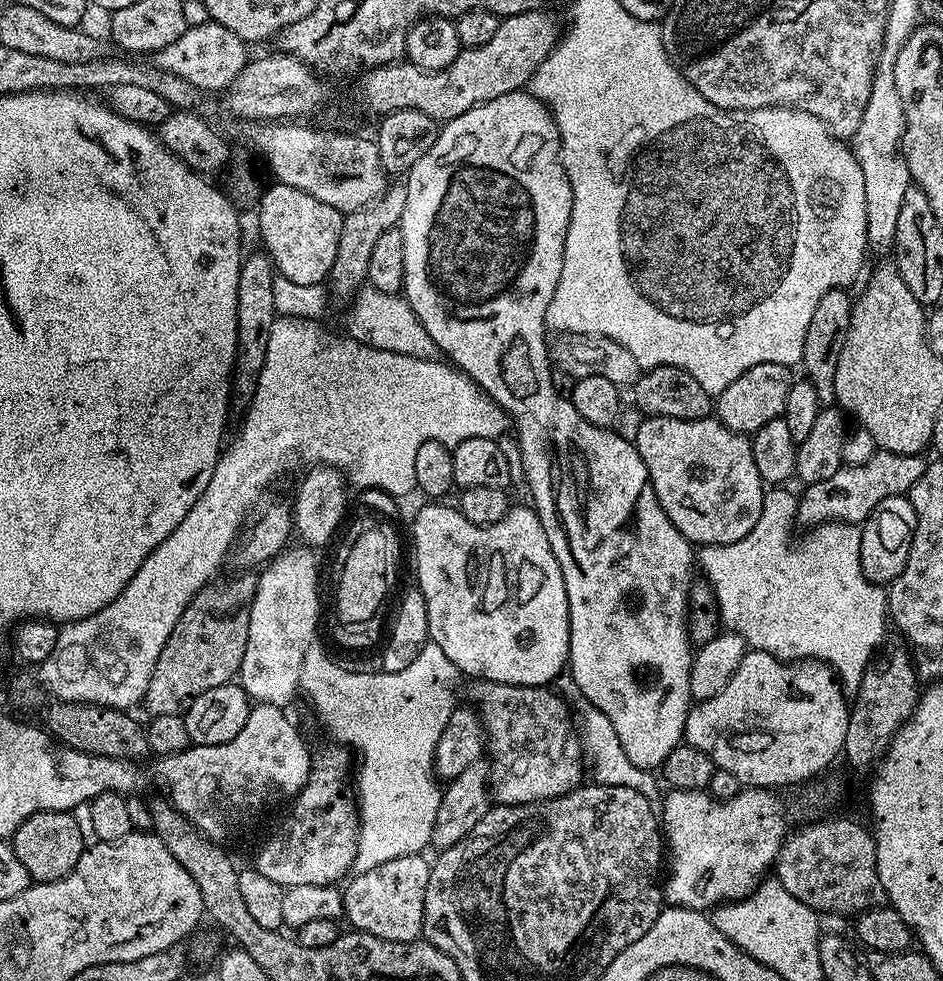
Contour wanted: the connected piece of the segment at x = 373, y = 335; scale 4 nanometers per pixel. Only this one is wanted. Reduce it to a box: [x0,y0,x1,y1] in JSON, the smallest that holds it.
[347,286,434,360]

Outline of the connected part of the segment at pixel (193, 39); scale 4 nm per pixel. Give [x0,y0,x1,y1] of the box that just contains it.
[154,22,250,93]

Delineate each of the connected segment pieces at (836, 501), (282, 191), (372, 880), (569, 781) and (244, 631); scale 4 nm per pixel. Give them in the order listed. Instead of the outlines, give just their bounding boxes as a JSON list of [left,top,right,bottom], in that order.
[[799,450,924,525],[260,183,344,286],[343,855,430,942],[468,679,586,804],[142,570,258,717]]

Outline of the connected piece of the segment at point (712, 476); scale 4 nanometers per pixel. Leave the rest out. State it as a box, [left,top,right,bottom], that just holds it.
[635,416,766,545]

